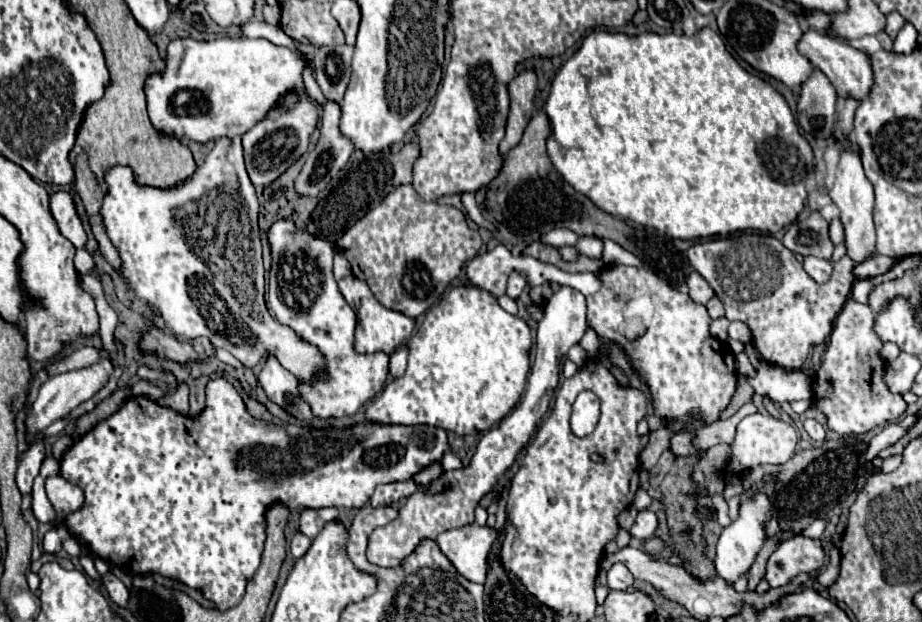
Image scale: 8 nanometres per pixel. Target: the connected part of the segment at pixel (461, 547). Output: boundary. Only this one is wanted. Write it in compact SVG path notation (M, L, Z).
M470 524L442 532L436 542L464 578L484 584L488 574L488 554L492 550L494 538L494 528Z

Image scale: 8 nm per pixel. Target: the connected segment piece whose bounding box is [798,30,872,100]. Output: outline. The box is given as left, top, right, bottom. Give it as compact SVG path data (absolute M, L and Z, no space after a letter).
M806 30L798 42L798 50L812 62L812 66L816 66L818 70L822 70L828 80L832 82L832 86L836 88L838 96L842 98L858 98L862 100L872 86L872 68L870 68L870 60L862 50L852 48L848 42L842 42L840 38L830 38L826 34L820 34L816 30Z

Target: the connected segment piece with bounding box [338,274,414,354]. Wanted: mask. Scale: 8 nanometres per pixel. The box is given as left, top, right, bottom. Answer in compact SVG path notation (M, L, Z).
M346 276L342 280L338 280L338 288L342 292L342 296L346 298L346 302L352 306L352 310L356 312L358 318L358 326L356 326L356 336L354 336L354 350L358 350L358 354L372 354L372 352L386 352L392 354L406 338L410 338L410 332L414 328L414 318L408 318L396 310L388 310L384 308L374 294L370 292L368 284L364 280L358 280L356 276Z

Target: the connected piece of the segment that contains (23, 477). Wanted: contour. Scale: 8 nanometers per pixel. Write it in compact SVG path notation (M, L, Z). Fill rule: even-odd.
M38 436L38 442L28 446L28 450L22 454L18 464L16 484L24 496L32 494L32 482L38 476L42 460L44 460L44 442L42 442L42 436Z

